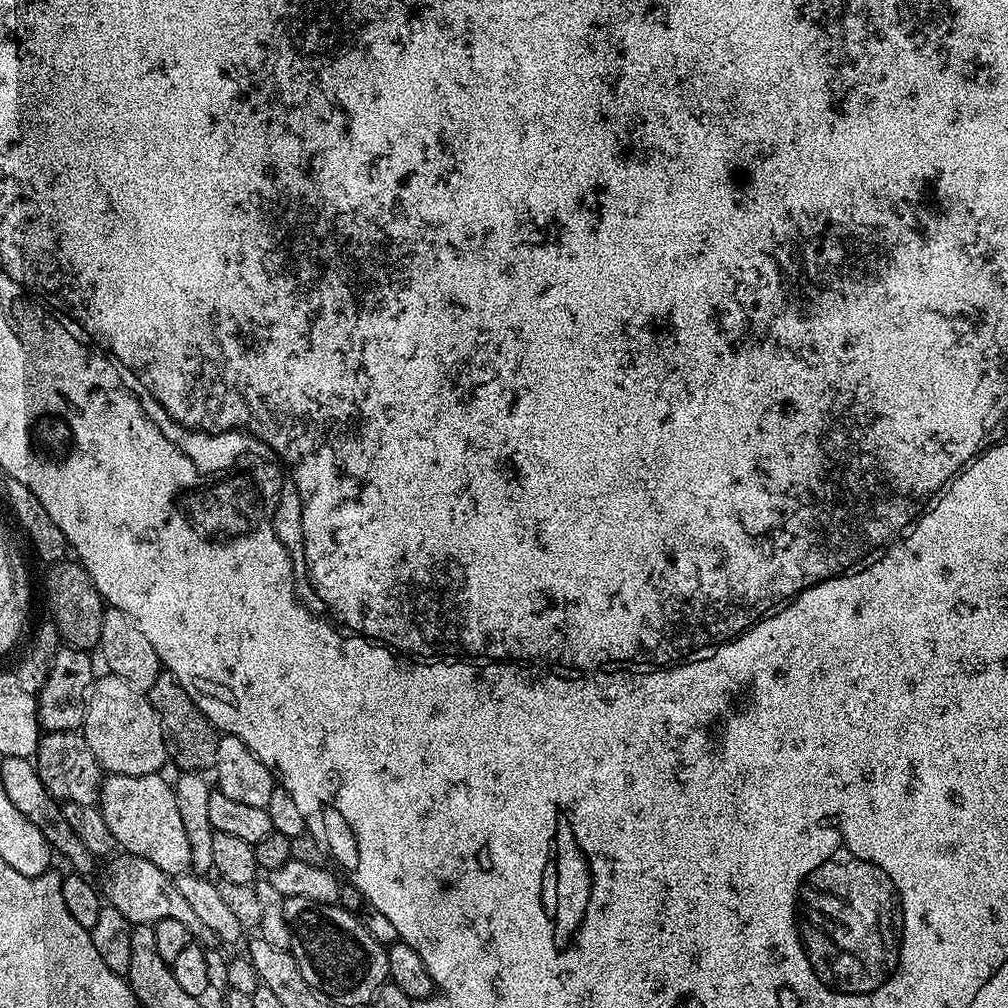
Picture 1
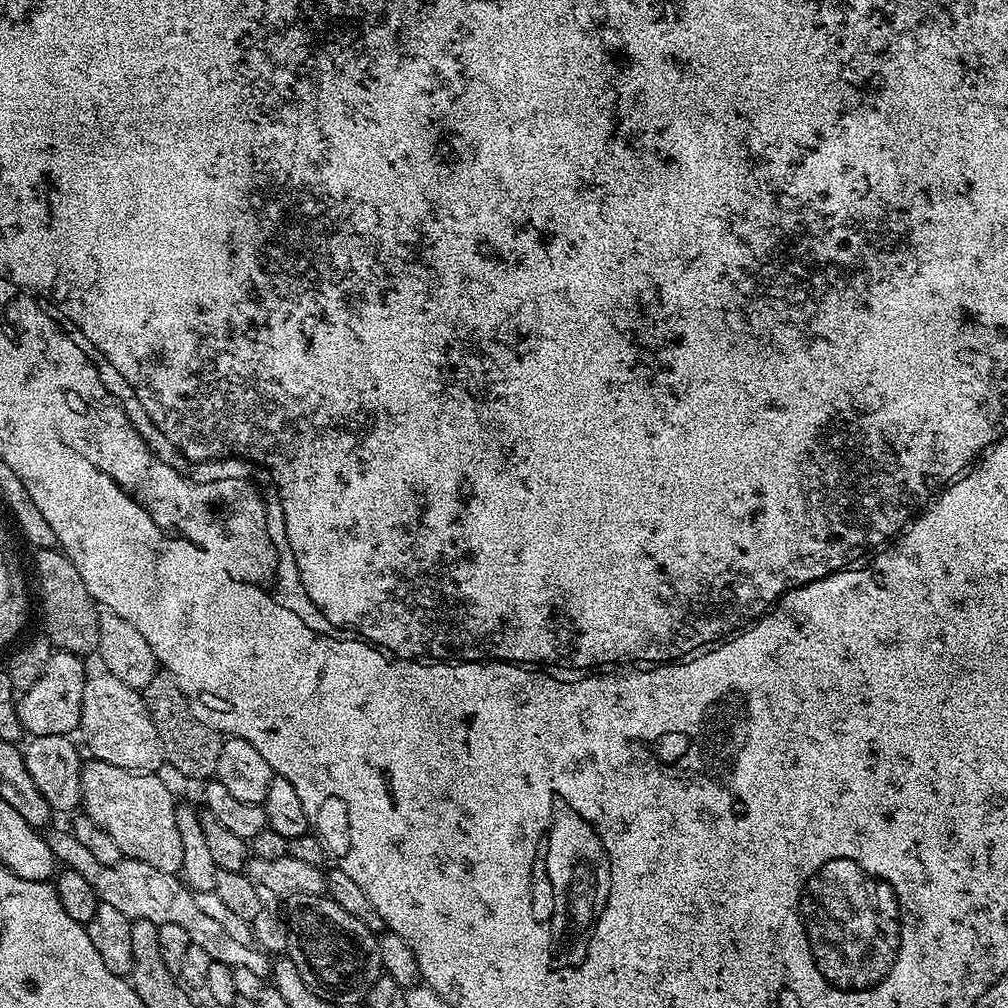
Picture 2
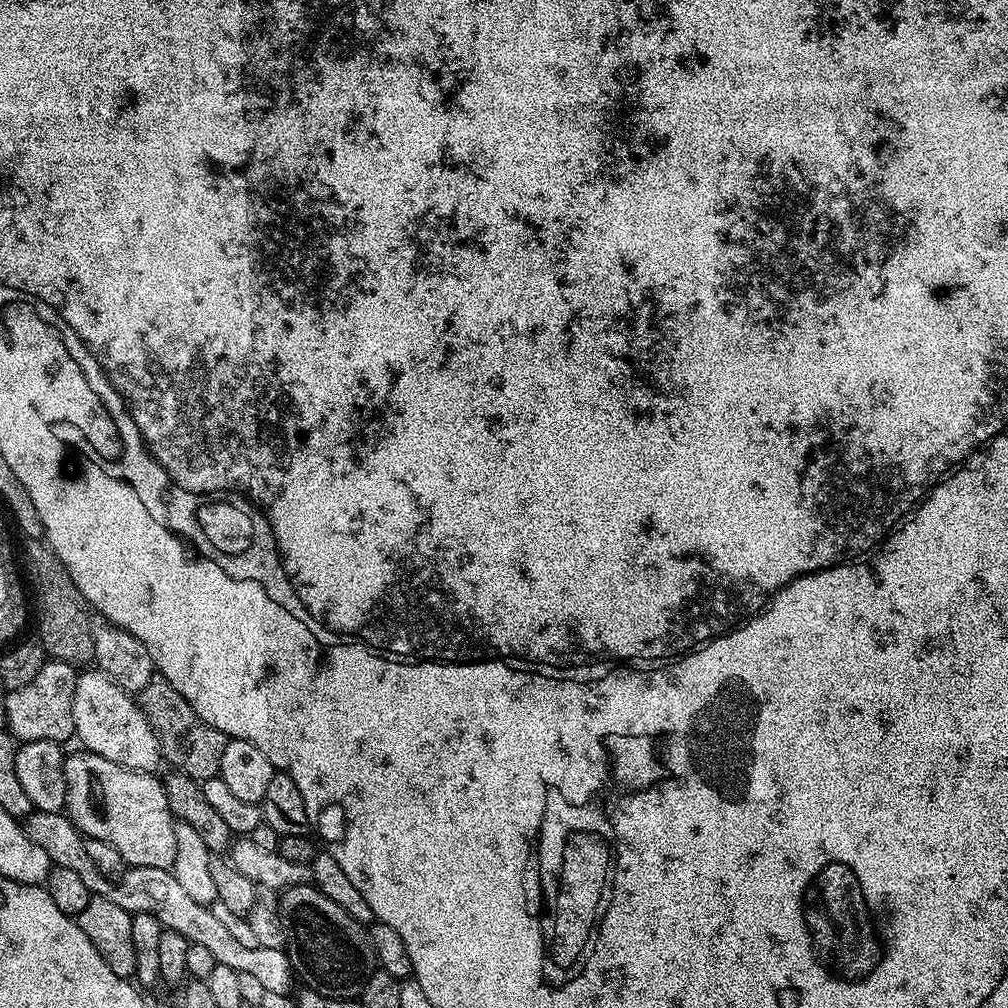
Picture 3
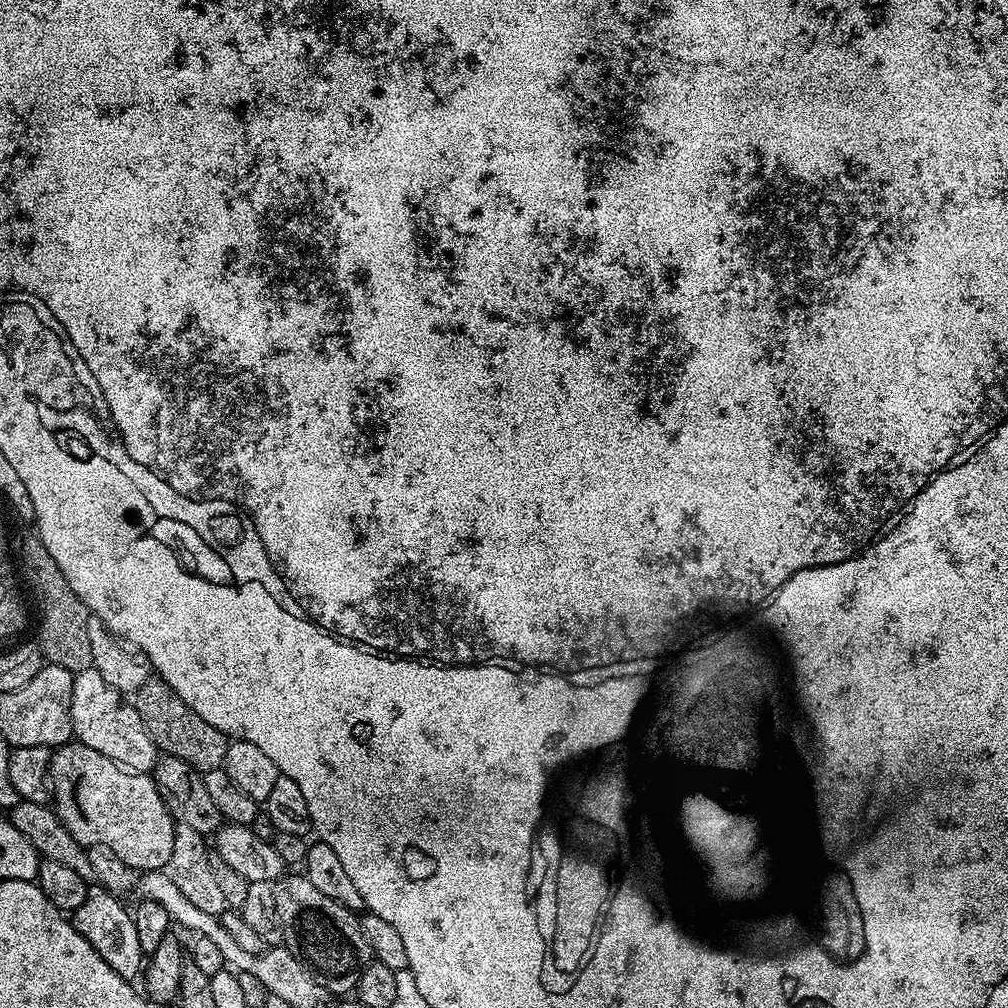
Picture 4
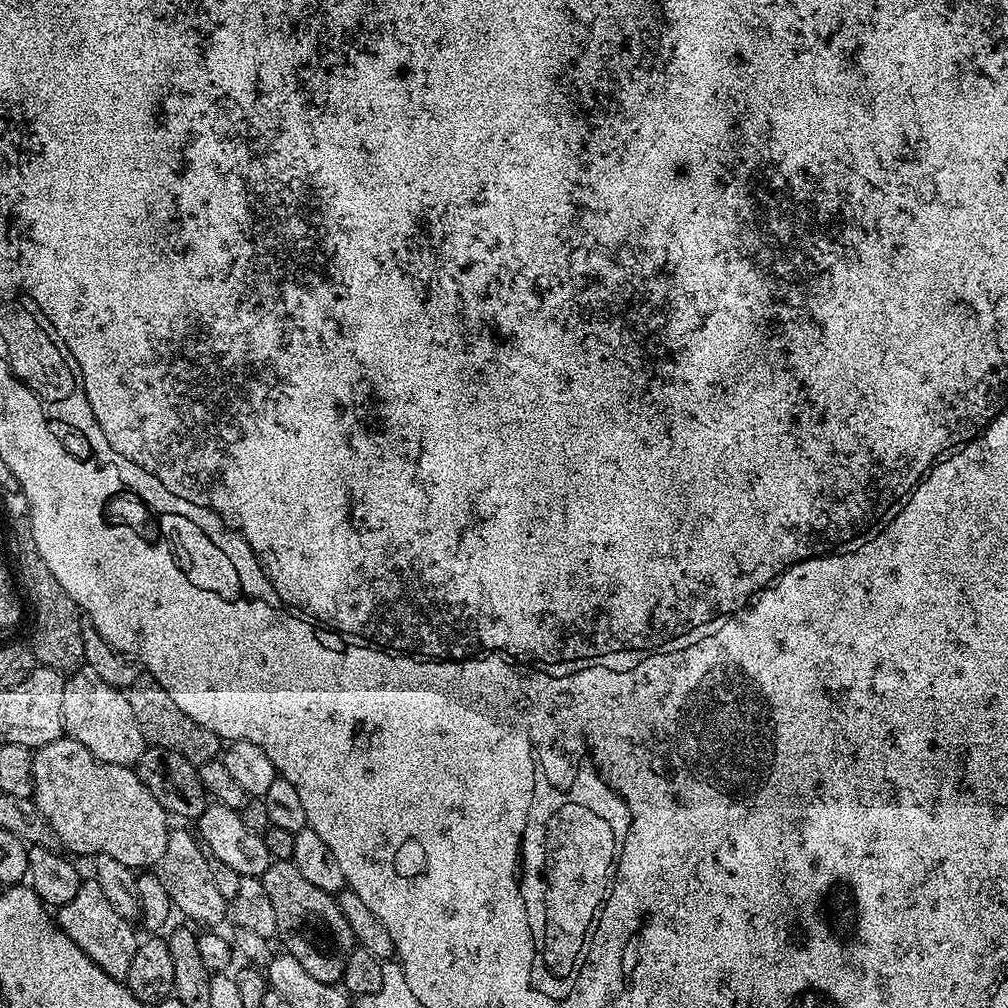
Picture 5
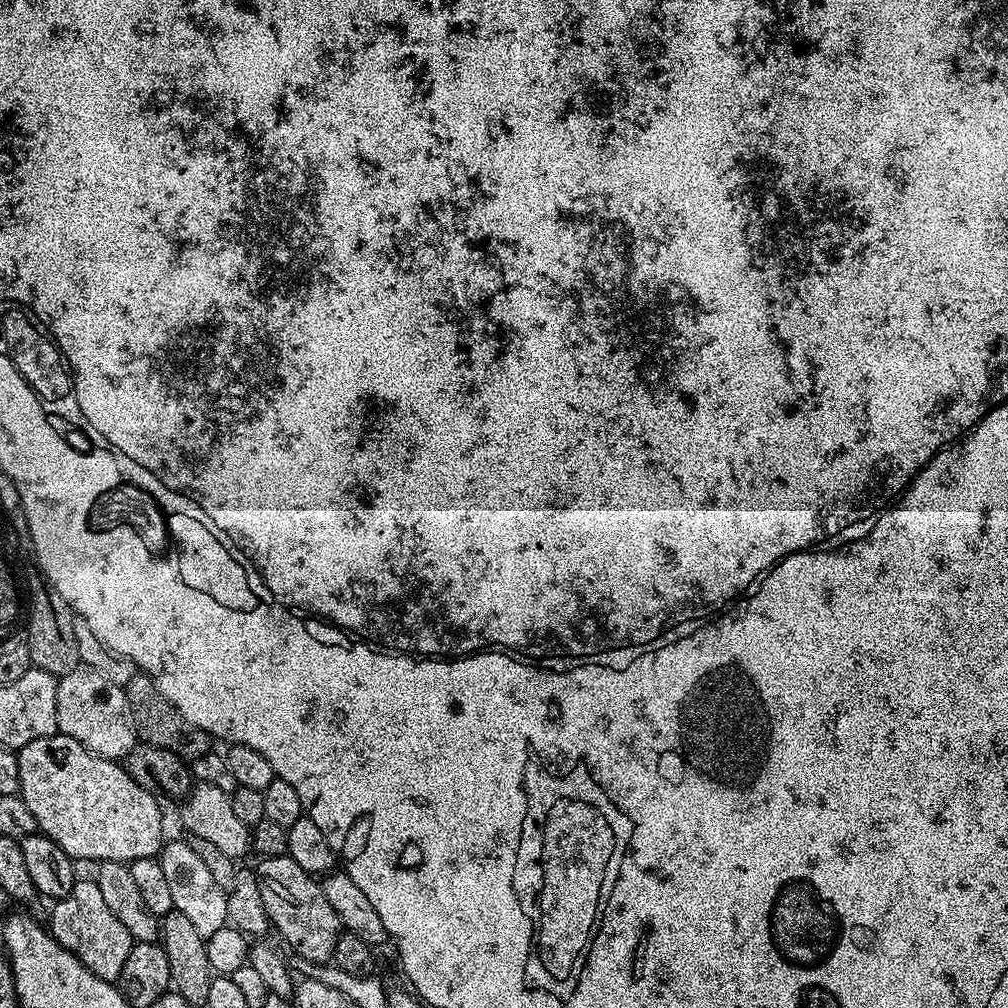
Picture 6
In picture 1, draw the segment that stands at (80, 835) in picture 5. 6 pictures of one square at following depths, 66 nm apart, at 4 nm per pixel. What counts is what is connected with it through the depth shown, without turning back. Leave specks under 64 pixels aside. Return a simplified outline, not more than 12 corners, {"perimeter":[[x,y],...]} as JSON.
{"perimeter":[[108,774],[98,807],[127,855],[173,878],[190,838],[163,775]]}

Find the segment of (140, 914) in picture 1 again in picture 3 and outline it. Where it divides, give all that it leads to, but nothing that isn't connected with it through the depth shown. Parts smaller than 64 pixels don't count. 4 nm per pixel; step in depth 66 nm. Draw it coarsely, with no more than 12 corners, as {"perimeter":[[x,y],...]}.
{"perimeter":[[31,811],[24,833],[97,896],[149,912],[270,994],[293,991],[284,948],[242,946],[167,868],[113,883],[64,812]]}

